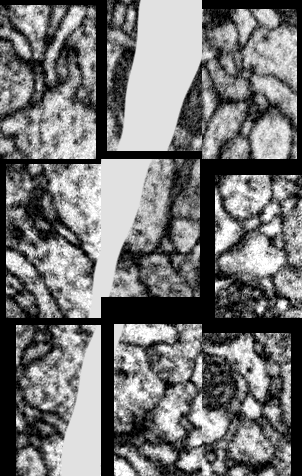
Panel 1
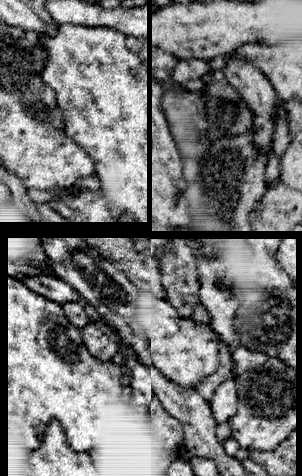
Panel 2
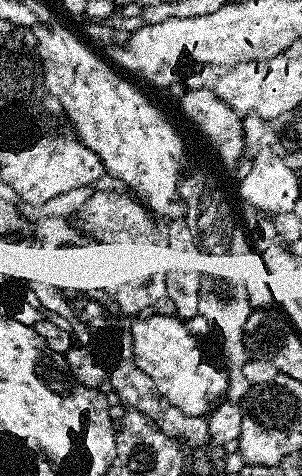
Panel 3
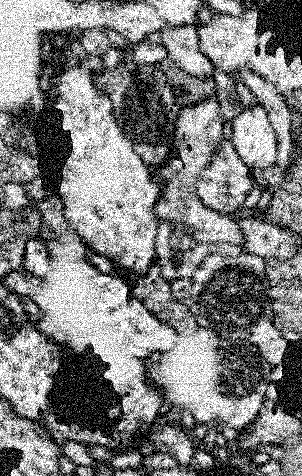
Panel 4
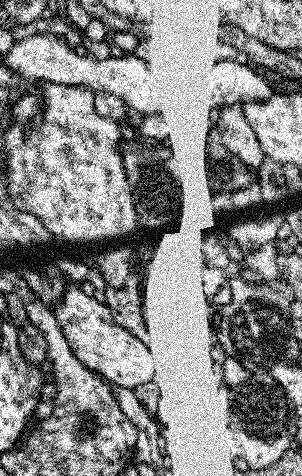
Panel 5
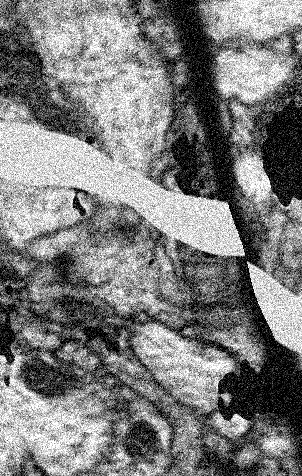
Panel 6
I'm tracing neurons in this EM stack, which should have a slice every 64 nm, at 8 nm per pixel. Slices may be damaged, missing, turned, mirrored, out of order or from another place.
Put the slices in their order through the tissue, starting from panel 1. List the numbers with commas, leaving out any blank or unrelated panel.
1, 4, 5, 2, 3, 6

